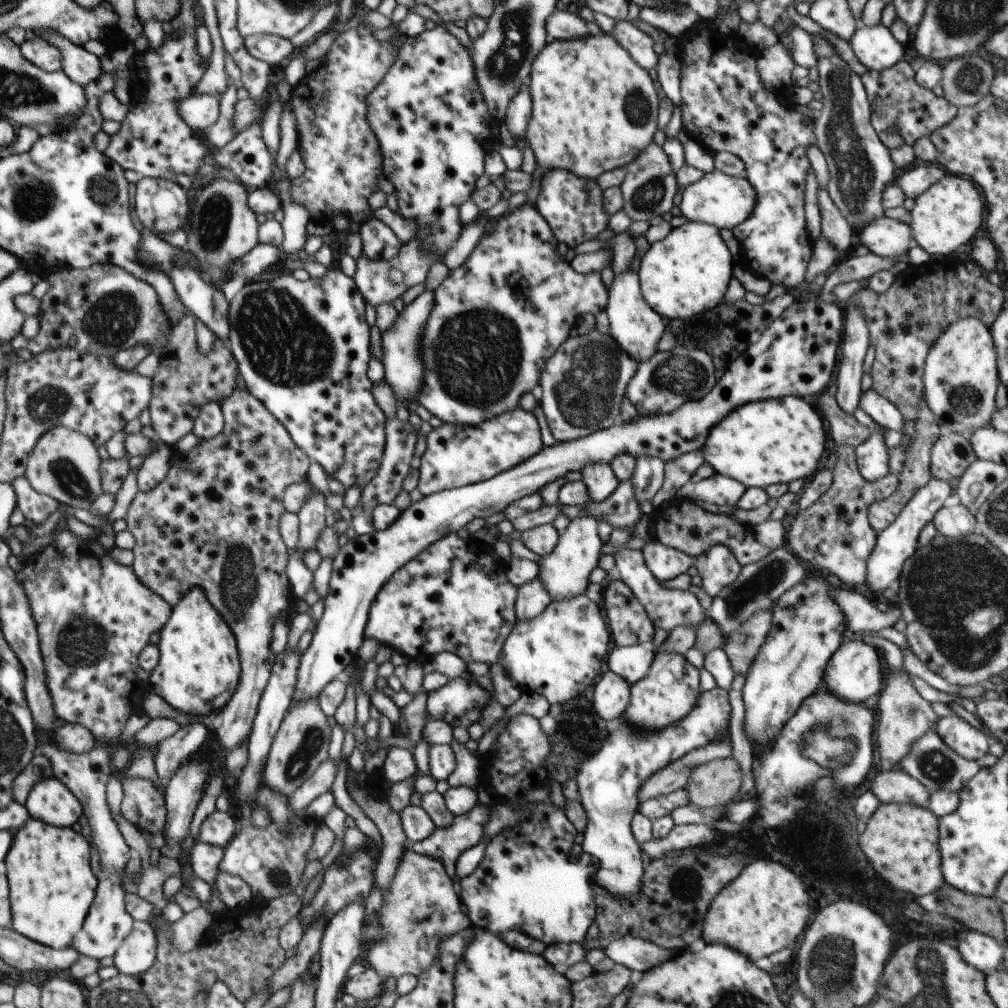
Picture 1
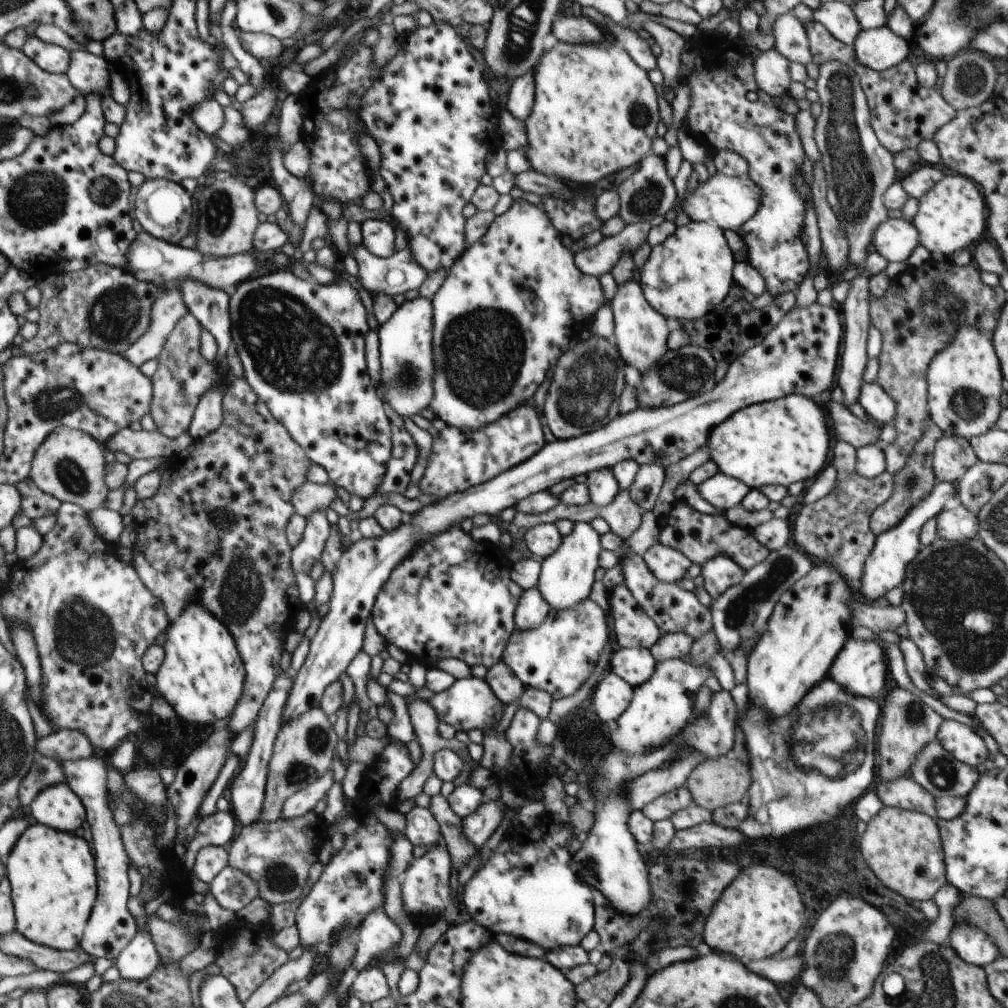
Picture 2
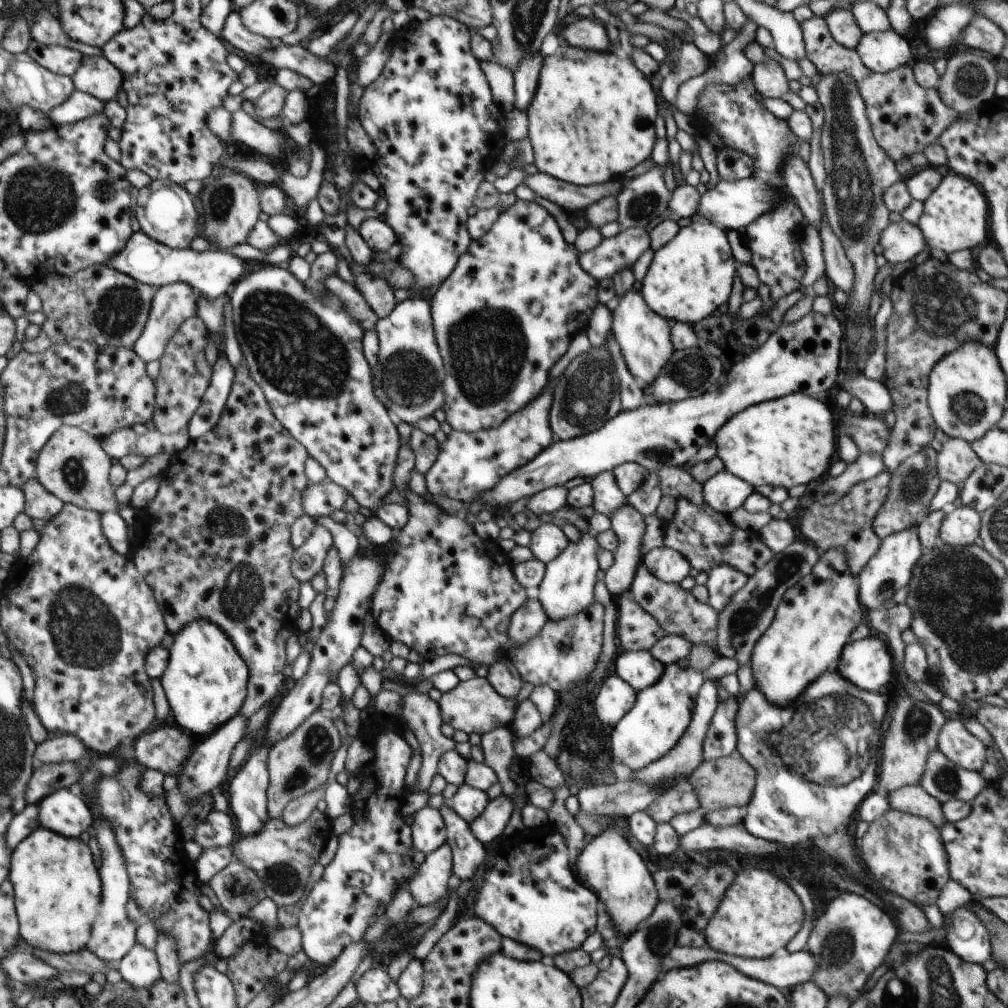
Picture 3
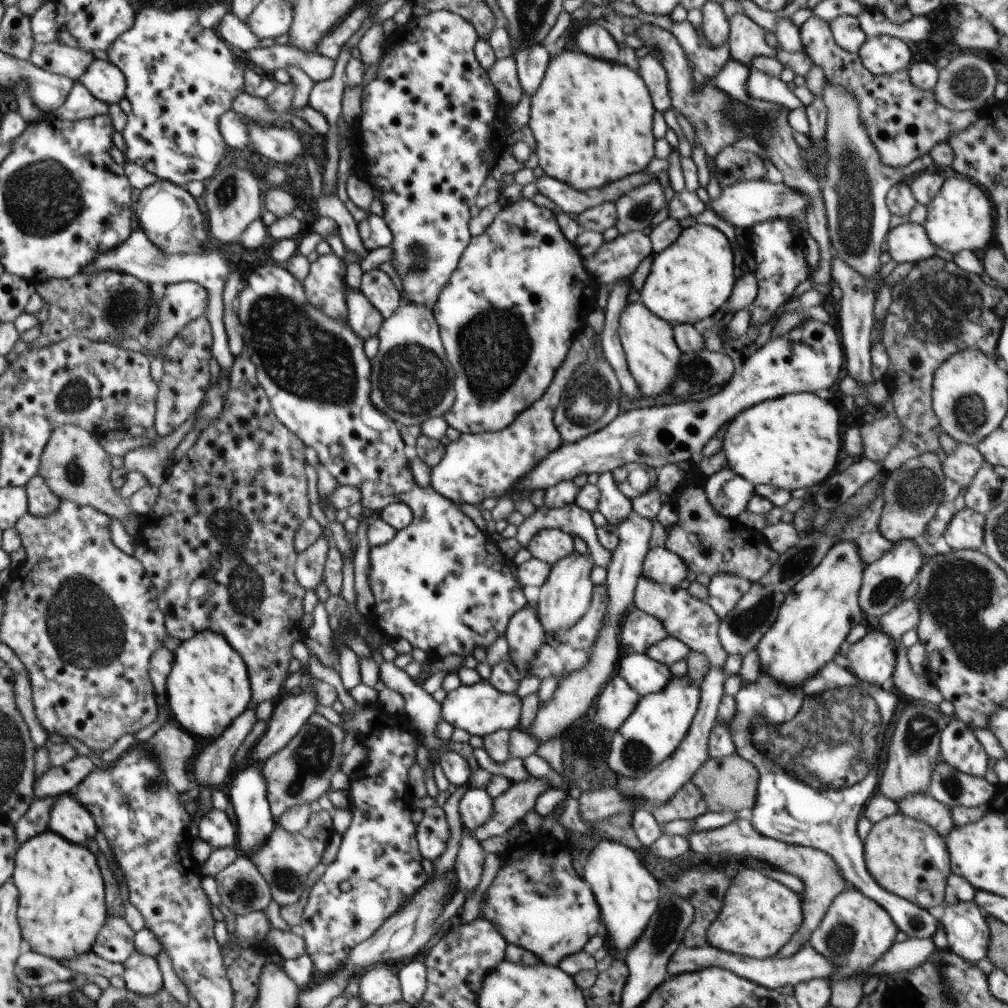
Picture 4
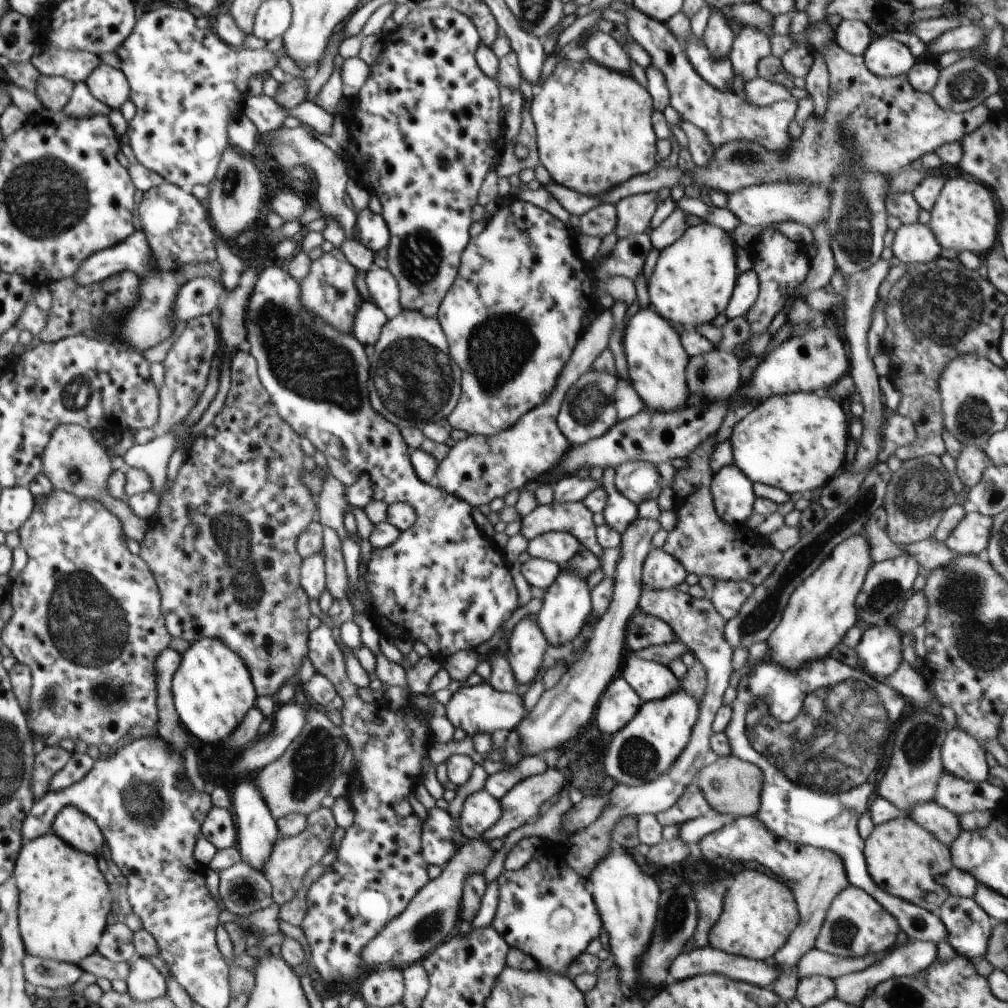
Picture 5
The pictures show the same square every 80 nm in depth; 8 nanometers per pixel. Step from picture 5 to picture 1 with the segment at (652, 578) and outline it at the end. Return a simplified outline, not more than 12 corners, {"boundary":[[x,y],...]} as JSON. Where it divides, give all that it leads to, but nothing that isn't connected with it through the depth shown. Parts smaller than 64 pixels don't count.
{"boundary":[[655,538],[642,548],[660,582],[688,572],[695,559]]}

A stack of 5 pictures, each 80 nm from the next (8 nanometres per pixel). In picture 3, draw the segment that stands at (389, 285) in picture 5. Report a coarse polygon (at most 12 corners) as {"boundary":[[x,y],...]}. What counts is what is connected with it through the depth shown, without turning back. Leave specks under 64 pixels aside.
{"boundary":[[362,272],[356,286],[378,319],[398,304],[382,276]]}

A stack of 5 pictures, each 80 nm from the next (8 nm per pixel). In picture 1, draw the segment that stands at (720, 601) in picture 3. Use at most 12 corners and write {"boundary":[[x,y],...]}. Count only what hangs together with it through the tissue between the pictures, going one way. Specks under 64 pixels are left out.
{"boundary":[[722,544],[696,558],[702,588],[712,599],[742,568]]}

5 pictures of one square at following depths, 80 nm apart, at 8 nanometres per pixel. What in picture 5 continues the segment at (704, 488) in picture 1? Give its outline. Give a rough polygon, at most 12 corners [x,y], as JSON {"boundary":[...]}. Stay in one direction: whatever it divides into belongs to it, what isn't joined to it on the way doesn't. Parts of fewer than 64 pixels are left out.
{"boundary":[[731,463],[712,476],[716,514],[745,526],[754,484]]}

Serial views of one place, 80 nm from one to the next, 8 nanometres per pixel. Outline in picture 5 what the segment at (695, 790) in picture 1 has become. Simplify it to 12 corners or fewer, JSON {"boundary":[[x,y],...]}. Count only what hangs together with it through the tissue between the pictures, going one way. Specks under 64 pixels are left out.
{"boundary":[[735,755],[704,766],[696,784],[708,805],[756,815],[764,774]]}

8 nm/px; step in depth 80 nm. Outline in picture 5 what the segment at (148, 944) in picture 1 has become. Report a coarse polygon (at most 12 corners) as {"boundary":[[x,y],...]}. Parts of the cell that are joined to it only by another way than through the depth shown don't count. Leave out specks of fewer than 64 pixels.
{"boundary":[[149,958],[130,962],[128,993],[141,1002],[167,995],[167,982]]}

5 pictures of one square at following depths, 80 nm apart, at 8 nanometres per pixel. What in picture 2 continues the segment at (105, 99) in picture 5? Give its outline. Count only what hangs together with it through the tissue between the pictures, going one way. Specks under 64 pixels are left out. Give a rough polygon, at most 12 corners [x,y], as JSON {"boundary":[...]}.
{"boundary":[[70,50],[68,79],[83,95],[110,92],[108,61]]}

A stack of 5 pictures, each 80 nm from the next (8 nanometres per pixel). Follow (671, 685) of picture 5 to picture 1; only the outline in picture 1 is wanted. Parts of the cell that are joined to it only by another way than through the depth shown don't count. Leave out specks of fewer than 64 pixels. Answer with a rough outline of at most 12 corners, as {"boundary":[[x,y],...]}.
{"boundary":[[652,644],[616,647],[606,661],[632,686],[646,677]]}

